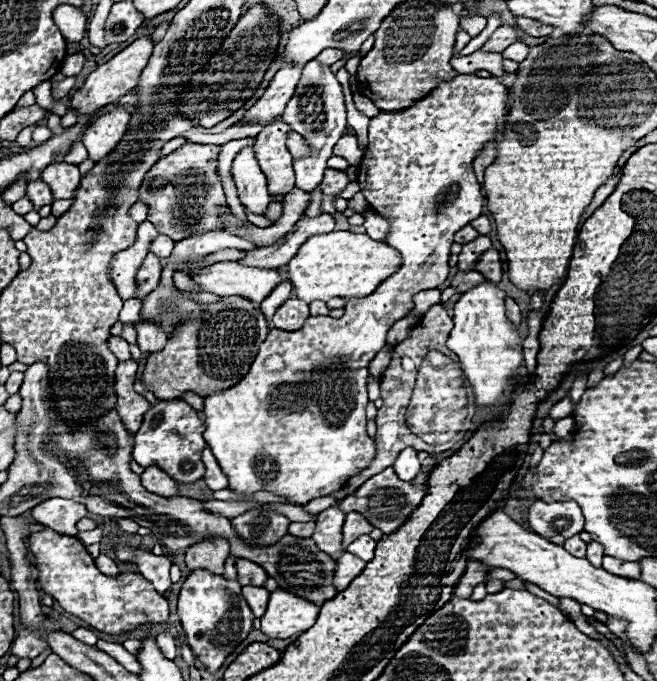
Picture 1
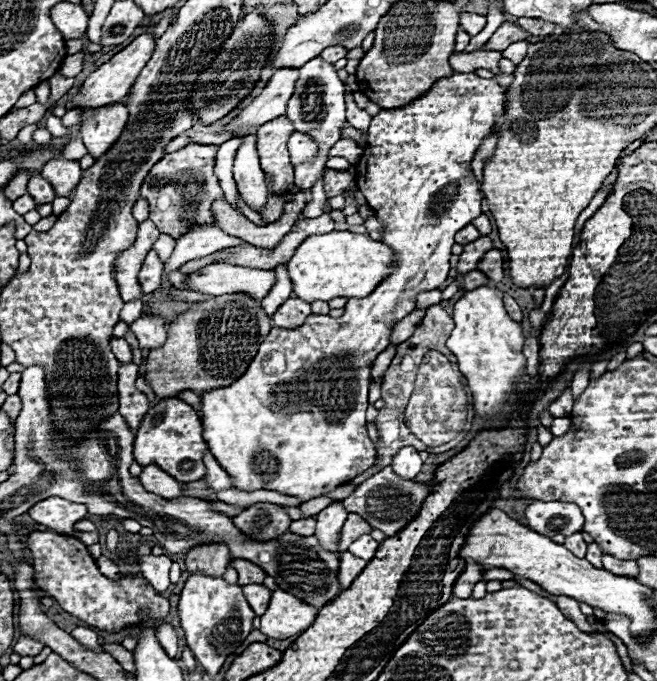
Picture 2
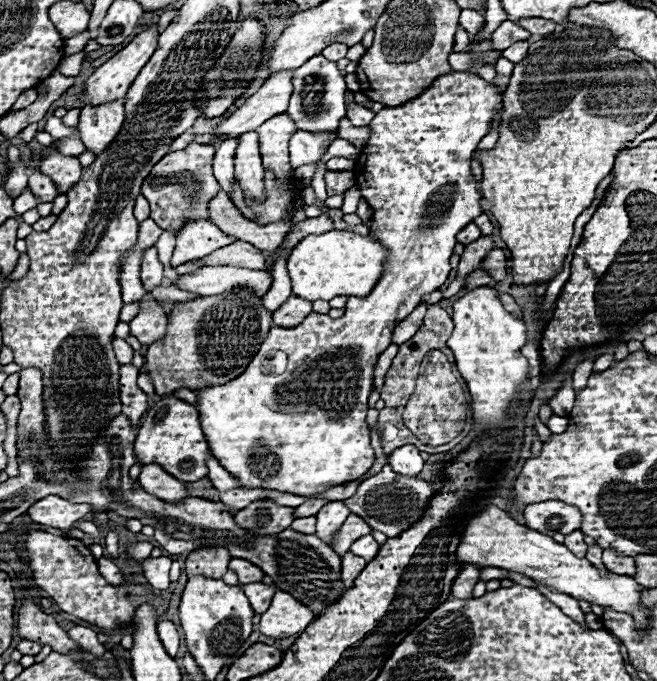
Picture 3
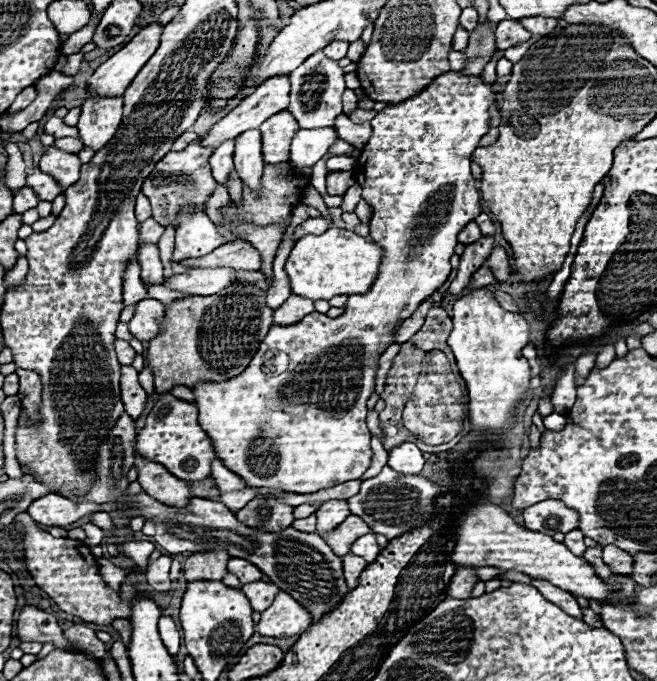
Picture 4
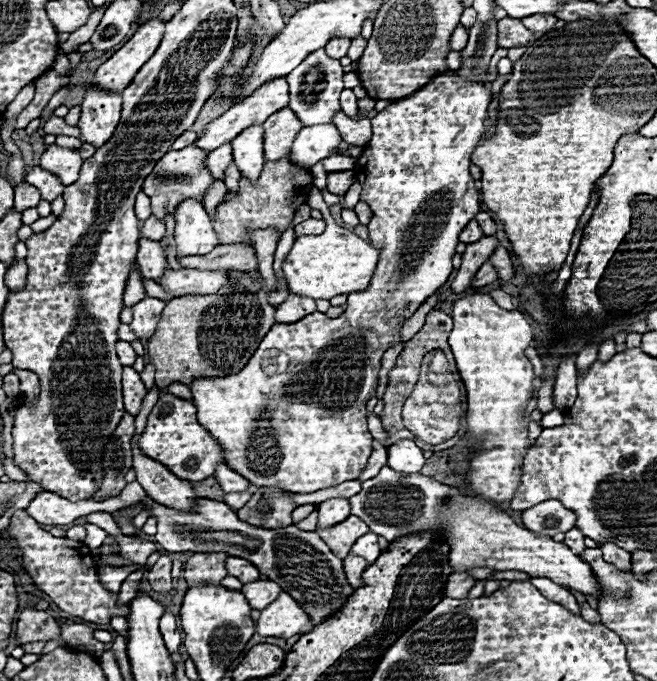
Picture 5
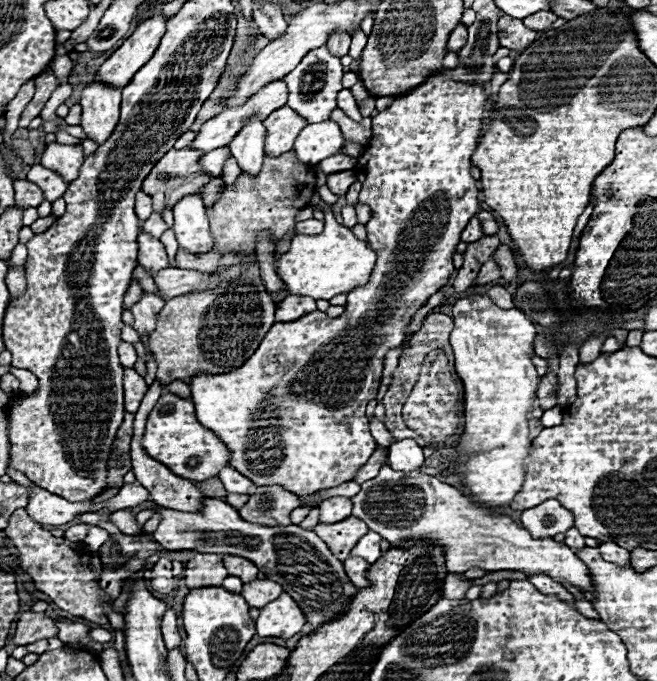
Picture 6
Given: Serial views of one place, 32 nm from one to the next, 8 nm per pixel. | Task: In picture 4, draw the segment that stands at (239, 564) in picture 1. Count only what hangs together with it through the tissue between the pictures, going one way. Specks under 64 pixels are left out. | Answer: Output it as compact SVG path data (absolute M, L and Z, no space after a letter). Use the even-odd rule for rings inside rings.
M230 558L228 560L228 570L232 574L236 574L240 578L242 584L248 582L258 582L262 578L262 572L258 568L254 568L254 564L250 564L248 560L238 560L238 558Z

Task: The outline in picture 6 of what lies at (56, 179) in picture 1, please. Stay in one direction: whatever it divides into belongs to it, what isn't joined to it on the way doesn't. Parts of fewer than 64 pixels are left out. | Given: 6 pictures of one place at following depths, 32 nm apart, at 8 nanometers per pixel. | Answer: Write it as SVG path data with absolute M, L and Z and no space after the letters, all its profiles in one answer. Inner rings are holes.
M58 142L48 144L48 148L42 154L42 166L48 170L58 172L66 184L74 182L78 178L78 170L84 162L82 146L62 146Z

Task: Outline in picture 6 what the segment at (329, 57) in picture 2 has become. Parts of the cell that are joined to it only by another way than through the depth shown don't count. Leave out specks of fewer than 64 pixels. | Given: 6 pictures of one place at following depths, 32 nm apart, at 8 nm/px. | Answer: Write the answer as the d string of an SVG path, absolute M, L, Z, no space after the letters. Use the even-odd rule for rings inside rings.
M332 34L330 40L326 42L326 46L328 46L328 50L330 50L332 56L342 58L344 54L348 54L348 48L350 48L350 36L346 36L346 34Z

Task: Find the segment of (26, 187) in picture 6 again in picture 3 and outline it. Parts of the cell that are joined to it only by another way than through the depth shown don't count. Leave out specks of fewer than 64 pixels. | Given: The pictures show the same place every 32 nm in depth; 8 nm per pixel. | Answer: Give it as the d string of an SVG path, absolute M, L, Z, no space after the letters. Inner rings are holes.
M26 190L24 194L20 194L20 196L14 200L14 210L16 210L18 214L24 214L24 212L36 208L36 204L38 204L38 200L34 200L34 196L30 196L30 190Z

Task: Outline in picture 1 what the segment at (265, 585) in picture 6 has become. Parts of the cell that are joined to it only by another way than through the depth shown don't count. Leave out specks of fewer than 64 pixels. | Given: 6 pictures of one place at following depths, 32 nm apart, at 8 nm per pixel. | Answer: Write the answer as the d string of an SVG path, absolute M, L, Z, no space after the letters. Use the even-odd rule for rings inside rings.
M244 586L242 588L242 596L246 598L254 618L262 618L266 612L266 604L268 604L268 596L270 592L266 588L256 588L256 586Z

